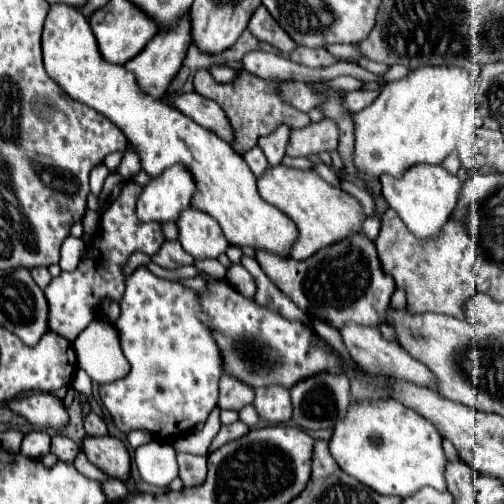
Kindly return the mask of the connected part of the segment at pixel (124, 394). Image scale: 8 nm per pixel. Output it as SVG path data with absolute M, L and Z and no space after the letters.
M144 265L126 277L126 293L120 301L120 317L114 323L120 335L120 345L130 361L130 373L114 383L100 385L100 399L114 423L122 431L144 429L158 437L178 437L190 431L196 423L206 421L208 413L216 407L218 381L222 375L220 347L212 337L212 329L200 319L200 295L198 291L156 277Z

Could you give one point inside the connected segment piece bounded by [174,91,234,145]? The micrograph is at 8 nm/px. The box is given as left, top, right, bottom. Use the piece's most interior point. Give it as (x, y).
(205, 112)

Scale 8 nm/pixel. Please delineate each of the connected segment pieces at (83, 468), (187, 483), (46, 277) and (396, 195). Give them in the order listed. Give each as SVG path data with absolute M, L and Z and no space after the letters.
M80 453L78 457L76 457L76 461L74 461L74 467L82 473L82 475L86 475L88 479L96 479L96 481L108 481L108 477L106 477L106 473L104 471L100 471L100 469L96 469L86 457L84 457L84 453Z
M178 453L178 467L180 477L184 481L184 487L196 487L206 481L206 467L208 459L204 455L190 455L190 453Z
M36 267L36 269L32 269L32 277L34 277L34 281L36 281L42 289L46 289L46 287L50 285L50 281L52 281L52 275L50 275L48 267Z
M414 165L410 167L404 177L380 177L382 195L388 205L400 215L400 219L408 225L408 229L420 239L432 239L440 229L446 225L452 209L456 209L456 201L460 199L462 181L448 173L442 165Z

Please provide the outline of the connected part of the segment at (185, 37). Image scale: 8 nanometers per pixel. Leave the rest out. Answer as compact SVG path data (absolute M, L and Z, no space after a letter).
M186 15L186 17L182 17L178 21L178 25L174 29L156 33L154 39L134 59L130 59L128 63L124 63L124 67L130 73L134 73L136 83L138 83L138 87L140 87L142 93L148 93L154 99L162 99L166 95L166 91L168 91L168 85L176 77L176 73L178 73L178 69L182 65L182 59L184 59L186 49L190 47L190 43L192 43L190 41L190 19Z

